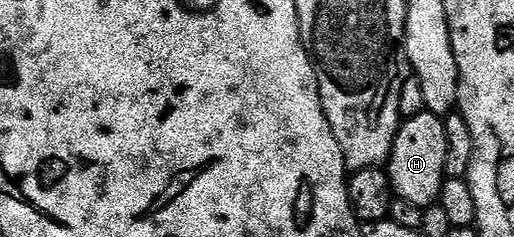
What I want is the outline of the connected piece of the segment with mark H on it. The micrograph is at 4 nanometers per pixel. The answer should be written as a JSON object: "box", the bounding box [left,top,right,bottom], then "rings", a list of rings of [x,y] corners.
{"box":[386,111,446,207],"rings":[[[423,111],[407,118],[396,130],[392,153],[386,162],[386,172],[392,180],[392,192],[399,200],[409,201],[421,207],[437,204],[440,188],[444,186],[446,167],[445,118]]]}

